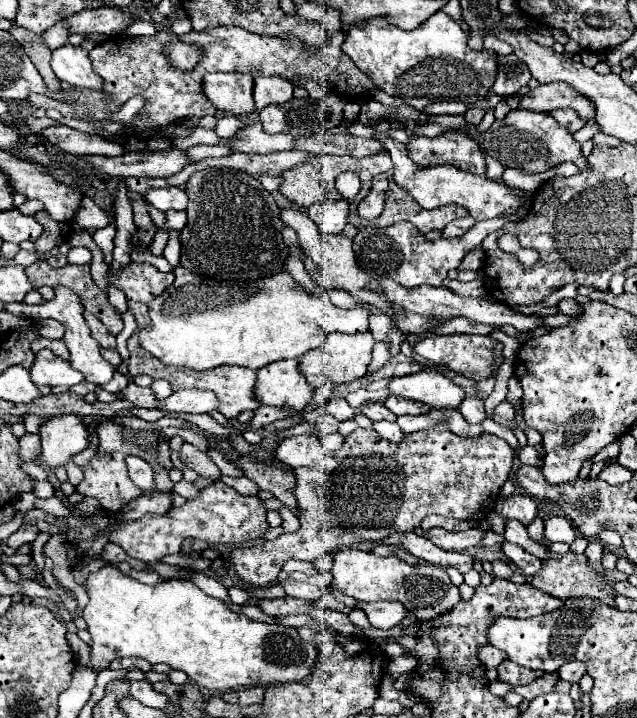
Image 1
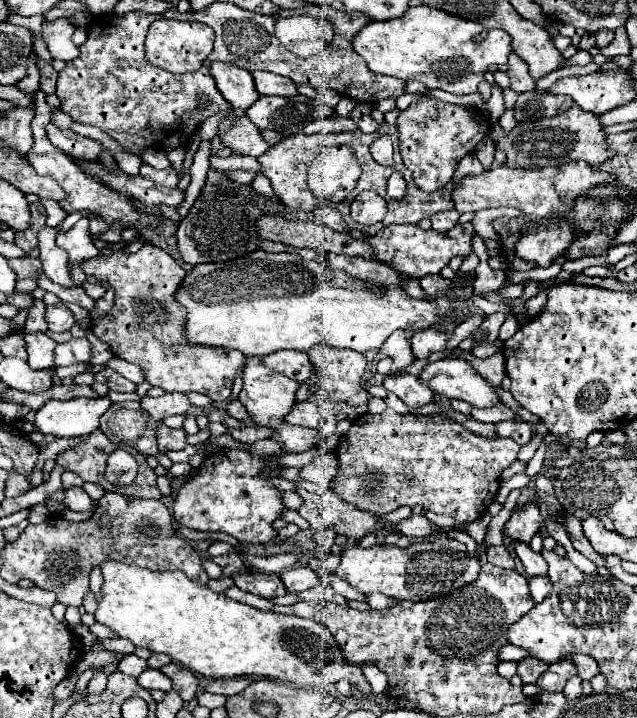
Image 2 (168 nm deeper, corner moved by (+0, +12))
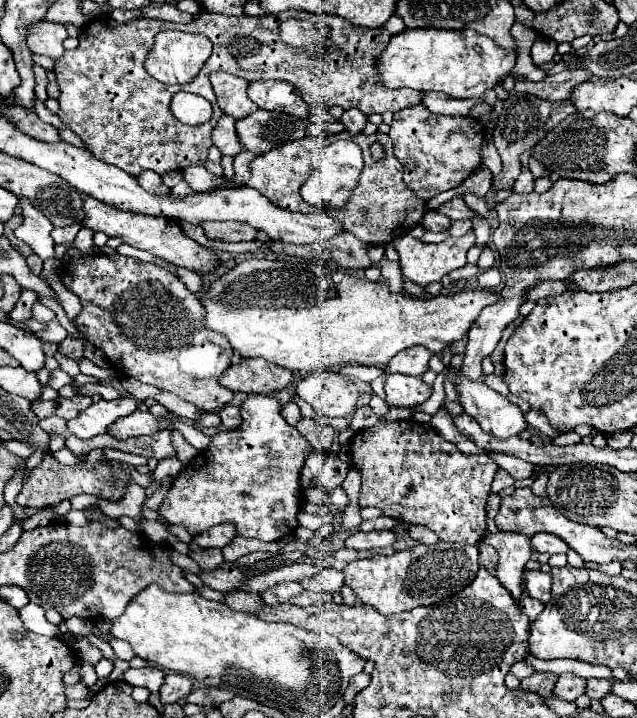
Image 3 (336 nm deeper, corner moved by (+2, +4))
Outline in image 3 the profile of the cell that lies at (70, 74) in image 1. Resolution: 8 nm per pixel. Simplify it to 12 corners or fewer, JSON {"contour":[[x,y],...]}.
{"contour":[[38,22],[30,28],[34,54],[60,60],[68,32],[62,24]]}

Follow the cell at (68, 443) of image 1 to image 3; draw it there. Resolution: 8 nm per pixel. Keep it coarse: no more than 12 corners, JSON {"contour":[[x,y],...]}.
{"contour":[[132,396],[100,400],[70,420],[68,430],[88,440],[138,410]]}

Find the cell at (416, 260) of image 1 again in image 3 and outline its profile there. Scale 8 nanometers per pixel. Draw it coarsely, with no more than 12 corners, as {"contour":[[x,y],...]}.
{"contour":[[474,232],[426,244],[406,234],[392,244],[402,276],[428,286],[466,264]]}

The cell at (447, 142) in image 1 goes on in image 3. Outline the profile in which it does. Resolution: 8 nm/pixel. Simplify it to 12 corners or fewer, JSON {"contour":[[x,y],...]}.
{"contour":[[424,104],[388,134],[406,186],[422,200],[480,166],[484,132],[470,116]]}

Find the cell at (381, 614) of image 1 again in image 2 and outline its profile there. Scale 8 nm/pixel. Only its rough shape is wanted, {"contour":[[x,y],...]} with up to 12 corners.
{"contour":[[330,574],[330,586],[346,600],[364,600],[346,580]]}

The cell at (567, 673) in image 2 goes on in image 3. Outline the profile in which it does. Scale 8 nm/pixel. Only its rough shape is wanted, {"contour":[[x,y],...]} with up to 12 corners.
{"contour":[[562,674],[552,696],[572,702],[586,692],[586,680]]}

